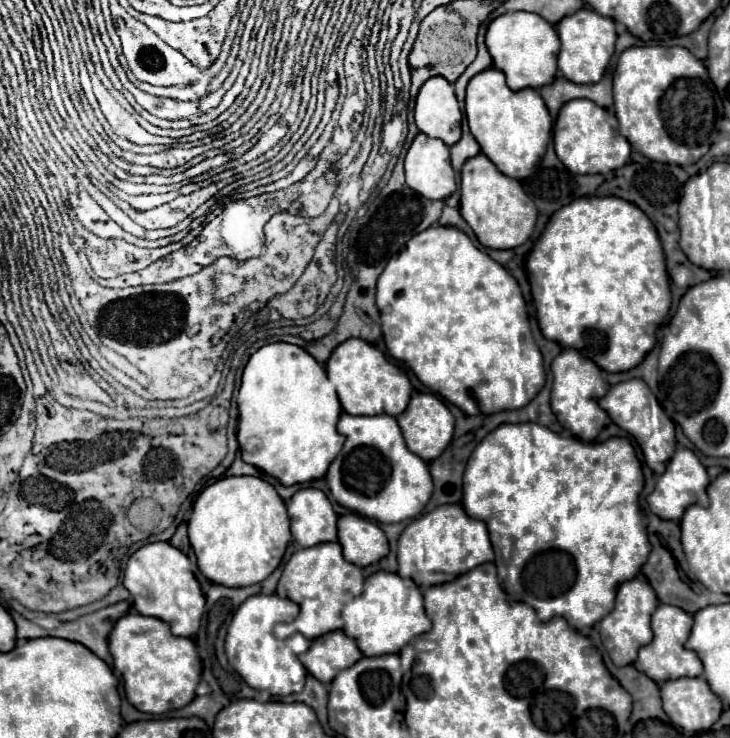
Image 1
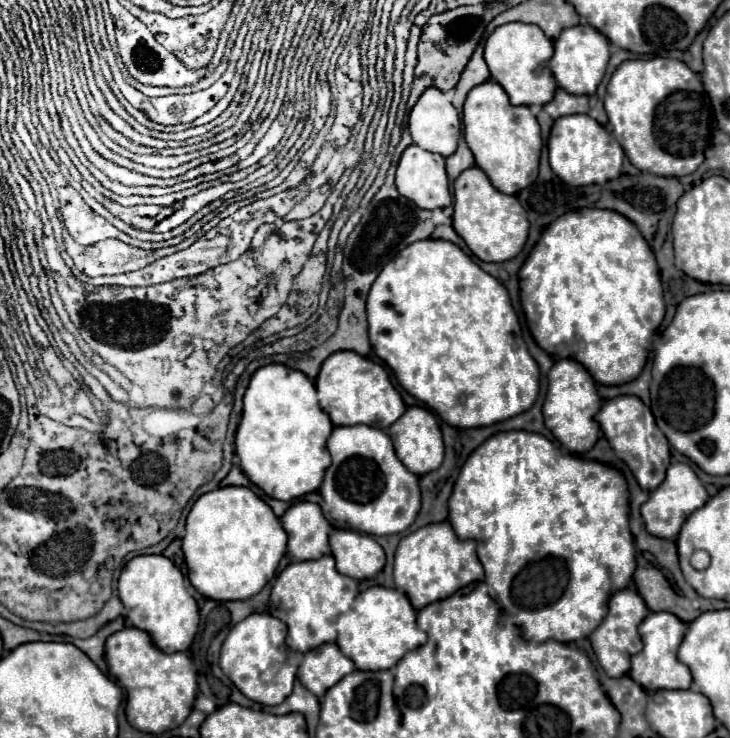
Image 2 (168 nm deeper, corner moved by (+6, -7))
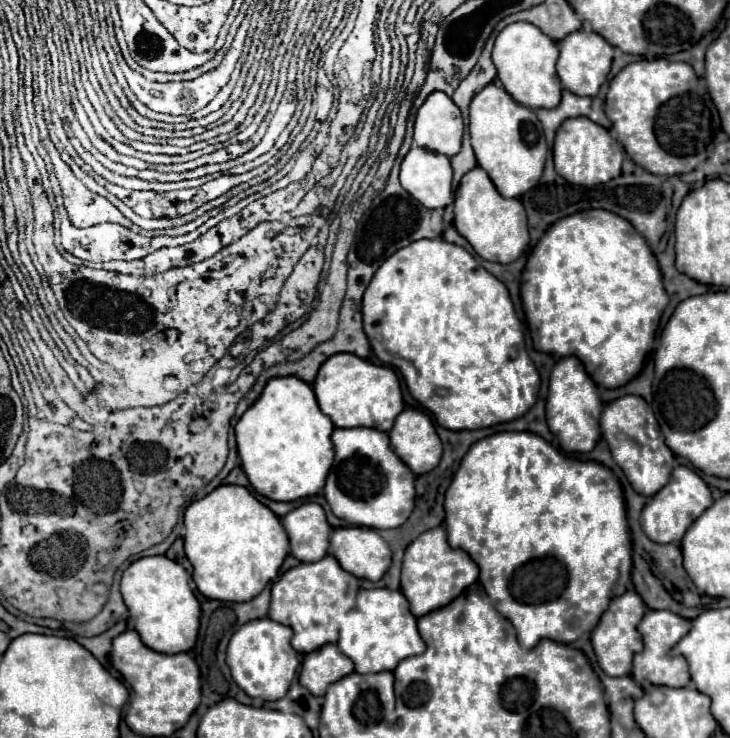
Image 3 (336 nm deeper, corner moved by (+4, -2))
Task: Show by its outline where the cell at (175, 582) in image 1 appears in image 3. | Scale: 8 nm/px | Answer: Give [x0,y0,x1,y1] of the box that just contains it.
[121,557,199,655]

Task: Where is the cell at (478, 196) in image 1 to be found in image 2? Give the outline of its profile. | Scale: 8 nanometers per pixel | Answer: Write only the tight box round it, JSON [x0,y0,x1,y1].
[453,166,529,262]

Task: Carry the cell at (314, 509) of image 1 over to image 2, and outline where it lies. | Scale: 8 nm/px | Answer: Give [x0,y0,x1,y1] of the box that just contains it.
[281,502,329,561]

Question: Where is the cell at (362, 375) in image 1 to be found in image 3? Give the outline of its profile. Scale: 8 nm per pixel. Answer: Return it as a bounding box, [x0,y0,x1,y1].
[313,353,403,431]

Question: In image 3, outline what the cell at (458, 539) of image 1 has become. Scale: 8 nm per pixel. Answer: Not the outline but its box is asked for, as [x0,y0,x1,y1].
[401,527,479,617]

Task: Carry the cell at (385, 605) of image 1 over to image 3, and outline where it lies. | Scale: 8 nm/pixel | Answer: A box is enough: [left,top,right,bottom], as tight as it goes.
[325,583,425,675]

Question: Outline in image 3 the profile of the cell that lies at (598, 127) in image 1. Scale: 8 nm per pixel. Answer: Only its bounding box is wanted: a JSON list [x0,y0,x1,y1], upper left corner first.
[553,117,625,187]

